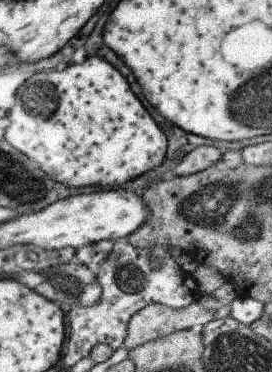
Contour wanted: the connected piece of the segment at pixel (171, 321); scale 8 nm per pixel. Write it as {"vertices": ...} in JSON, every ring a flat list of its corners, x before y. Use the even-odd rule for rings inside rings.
{"vertices":[[199,302,176,310,163,304,146,305,131,316,123,347,132,350,176,331,188,330,193,325,204,326,213,320,214,313,201,308]]}

